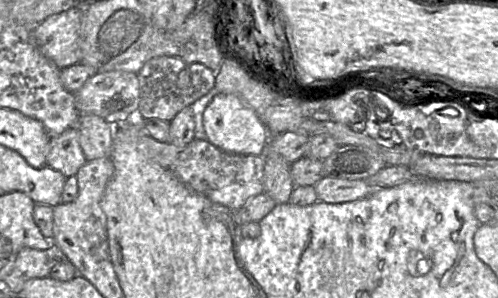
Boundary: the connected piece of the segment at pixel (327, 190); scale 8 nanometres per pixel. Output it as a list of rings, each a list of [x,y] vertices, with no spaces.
[[[322,177],[315,185],[319,201],[343,203],[367,197],[374,189],[364,179]]]

